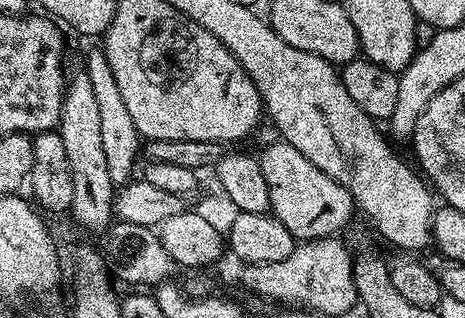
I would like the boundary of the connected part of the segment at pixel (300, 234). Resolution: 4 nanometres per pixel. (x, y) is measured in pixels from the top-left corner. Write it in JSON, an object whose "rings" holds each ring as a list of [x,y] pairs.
{"rings":[[[275,140],[263,154],[260,154],[260,161],[264,180],[268,184],[270,210],[273,217],[278,218],[280,224],[284,224],[284,228],[288,228],[288,232],[292,232],[296,240],[315,240],[341,235],[340,232],[349,224],[350,217],[356,214],[356,203],[353,196],[339,182],[332,180],[332,176],[320,172],[320,168],[316,168],[316,164],[308,160],[308,156],[300,156],[300,152],[292,148],[292,144],[281,140]]]}

